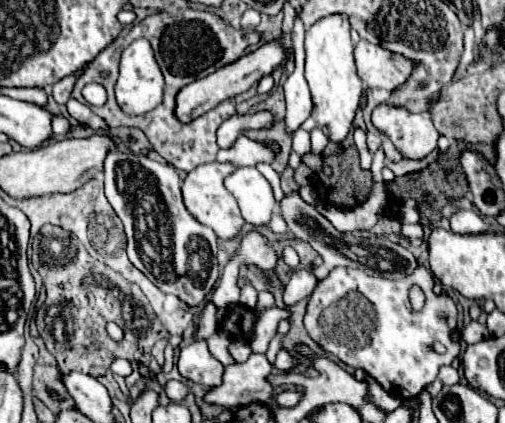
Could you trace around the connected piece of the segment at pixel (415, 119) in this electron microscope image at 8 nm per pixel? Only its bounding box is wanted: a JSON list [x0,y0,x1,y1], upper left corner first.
[372,89,440,159]

